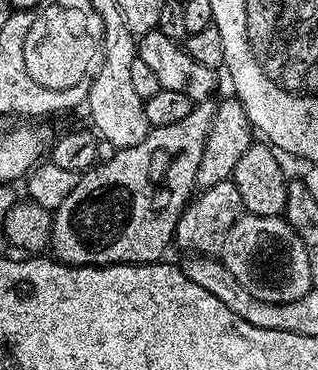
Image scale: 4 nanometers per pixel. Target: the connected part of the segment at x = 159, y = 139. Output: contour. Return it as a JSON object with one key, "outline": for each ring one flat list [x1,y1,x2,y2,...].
{"outline":[[212,98,194,102,183,121,150,129,139,145,114,150,106,163,98,162,84,172,67,201,52,212,52,258,70,267,164,260,165,250,177,234,181,212,194,194,203,145,216,112,217,103]]}

